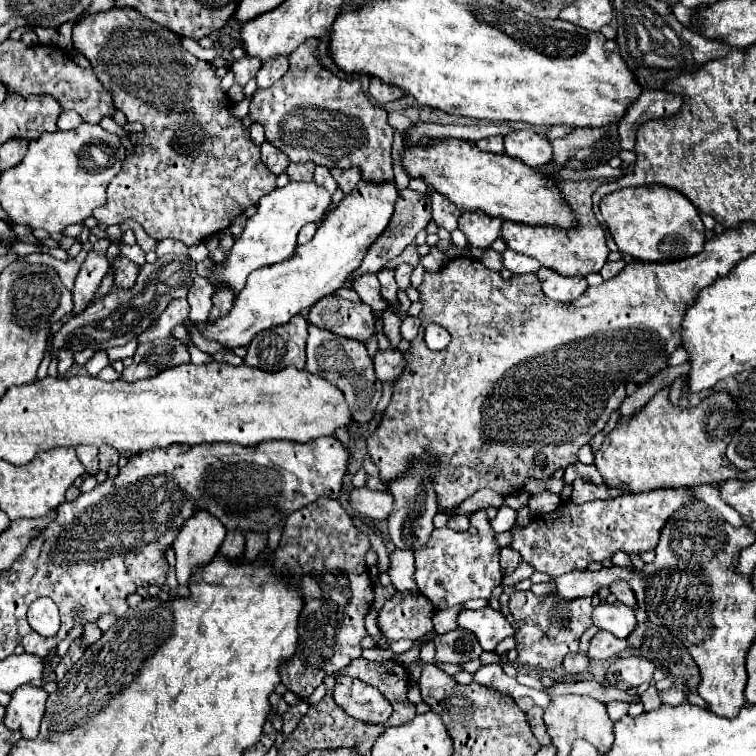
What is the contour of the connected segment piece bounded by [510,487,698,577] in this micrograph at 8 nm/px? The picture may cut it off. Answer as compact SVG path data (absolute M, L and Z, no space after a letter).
M682 487L680 489L654 489L654 491L638 493L638 495L626 493L626 495L620 495L620 497L614 497L614 499L590 501L590 503L584 503L584 505L576 505L574 501L562 501L552 513L534 517L524 527L514 523L514 527L510 529L510 533L512 533L510 547L516 549L522 555L522 561L530 563L536 571L546 573L550 577L558 577L558 575L564 575L572 569L586 569L588 563L592 563L592 561L610 559L616 551L626 551L626 553L634 553L634 555L654 551L656 543L660 539L660 531L666 525L666 521L678 509L682 509L684 505L690 505L694 501L698 501L694 491L690 491L686 487L684 489Z

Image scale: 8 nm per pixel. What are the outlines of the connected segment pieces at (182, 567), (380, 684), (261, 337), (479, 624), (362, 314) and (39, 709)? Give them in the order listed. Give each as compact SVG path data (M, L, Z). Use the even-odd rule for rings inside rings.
M200 511L200 515L184 523L172 545L176 551L176 579L180 585L186 587L194 569L202 569L214 559L224 537L224 525L206 511Z
M358 657L358 659L352 659L352 663L342 669L342 673L358 677L358 679L374 685L390 701L394 713L388 719L388 723L378 725L380 733L388 725L404 725L416 717L416 705L410 703L406 697L408 671L398 661L390 659L384 663L376 663L376 661L366 661L364 657Z
M296 315L296 319L290 319L286 325L258 333L248 345L244 363L264 371L280 371L288 365L304 369L306 335L308 321L302 315Z
M484 607L476 611L464 609L458 615L458 627L472 631L478 637L482 649L486 651L496 649L496 645L502 639L506 639L508 635L514 635L514 627L510 625L510 621L492 607Z
M328 295L310 307L308 321L342 337L366 341L374 333L374 313L366 303L352 303L338 295Z
M34 685L18 687L6 705L4 723L12 731L20 731L26 739L34 739L40 729L40 719L44 715L44 703L48 693Z

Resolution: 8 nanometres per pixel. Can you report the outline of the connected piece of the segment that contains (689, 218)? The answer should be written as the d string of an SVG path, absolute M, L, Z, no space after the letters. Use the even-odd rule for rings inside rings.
M666 185L624 187L602 197L600 213L622 253L640 261L678 261L692 257L704 247L704 223L698 209L676 189Z

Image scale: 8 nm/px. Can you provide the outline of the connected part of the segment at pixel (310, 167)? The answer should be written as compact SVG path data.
M306 161L306 163L290 163L288 169L286 169L286 173L290 175L292 181L308 181L314 175L314 167L316 165L312 161Z

